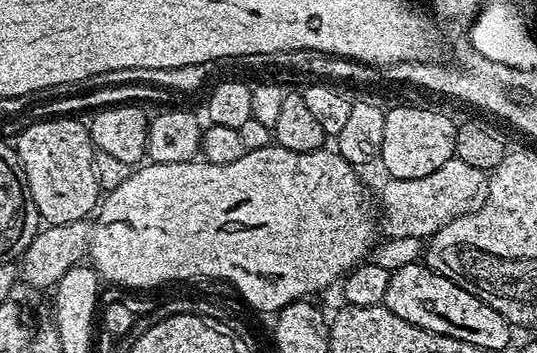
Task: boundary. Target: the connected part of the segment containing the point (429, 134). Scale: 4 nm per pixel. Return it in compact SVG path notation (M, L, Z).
M400 104L397 108L388 108L384 113L386 127L382 133L382 150L379 163L384 164L387 175L394 180L406 178L426 178L426 174L434 174L438 166L456 155L457 121L452 121L444 112L435 112L432 108L415 108L412 104Z

